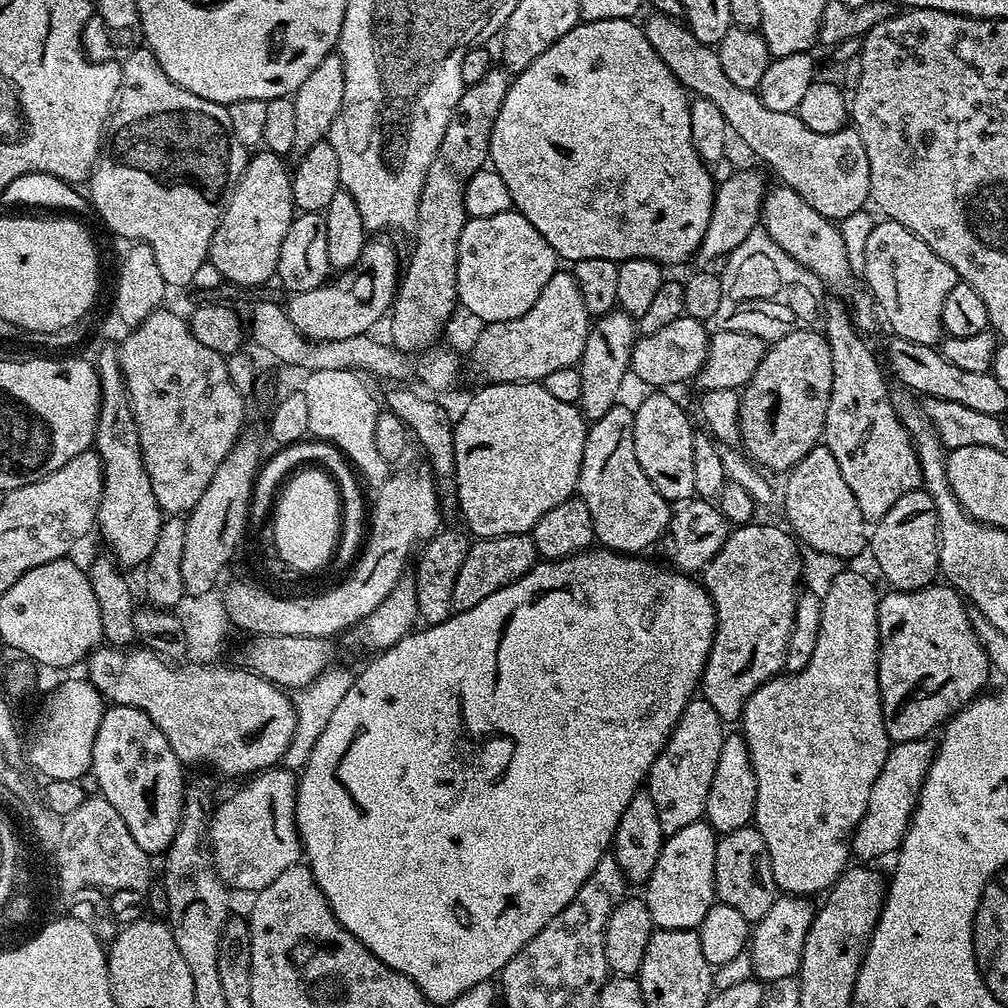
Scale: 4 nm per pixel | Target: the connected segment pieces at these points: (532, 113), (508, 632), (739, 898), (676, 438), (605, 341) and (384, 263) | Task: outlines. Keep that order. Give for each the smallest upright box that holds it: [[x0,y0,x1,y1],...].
[[490,20,714,266],[296,550,716,1006],[714,827,778,922],[632,390,696,502],[577,310,636,421],[286,238,402,341]]

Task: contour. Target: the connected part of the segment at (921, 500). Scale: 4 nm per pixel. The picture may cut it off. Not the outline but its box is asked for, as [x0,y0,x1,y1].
[870,490,940,592]

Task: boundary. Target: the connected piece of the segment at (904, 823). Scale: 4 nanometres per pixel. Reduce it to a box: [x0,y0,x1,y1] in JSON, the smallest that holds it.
[850,739,934,862]

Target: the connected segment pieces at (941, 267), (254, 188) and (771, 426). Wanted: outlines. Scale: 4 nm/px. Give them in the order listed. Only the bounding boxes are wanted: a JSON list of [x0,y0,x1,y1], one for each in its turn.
[[862,218,958,345],[208,150,294,288],[740,327,832,473]]

